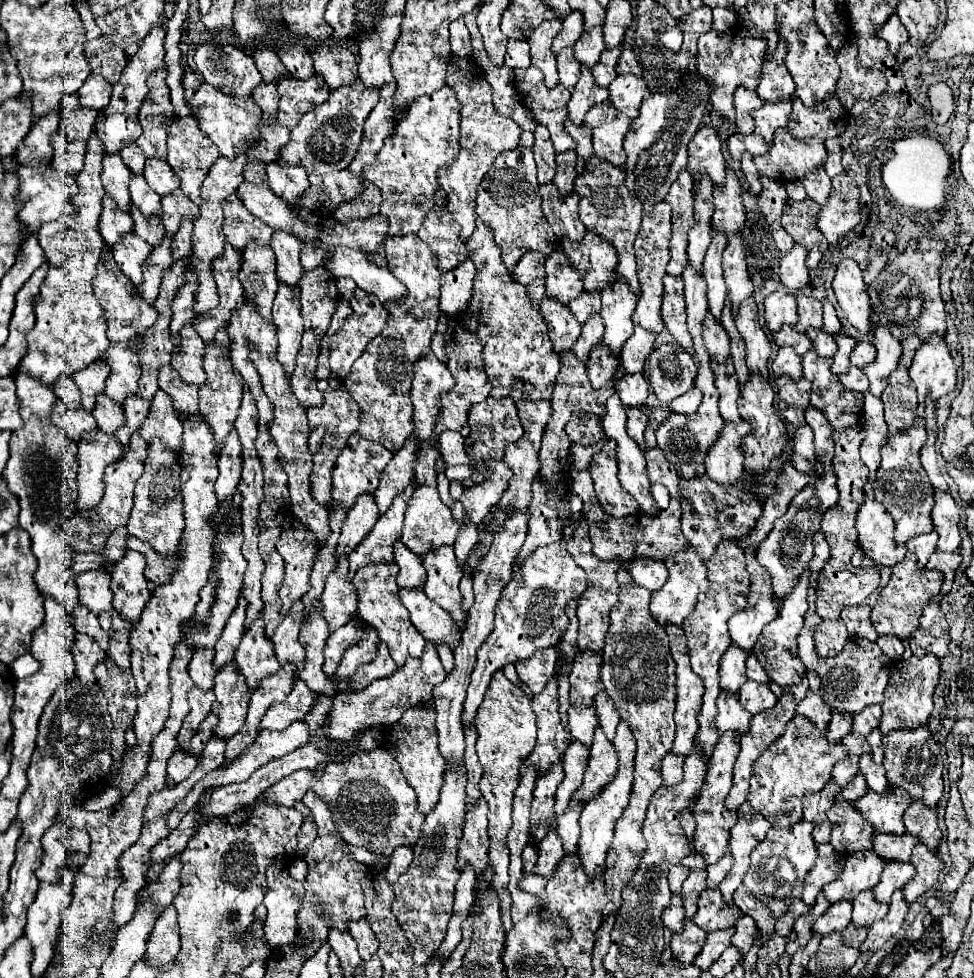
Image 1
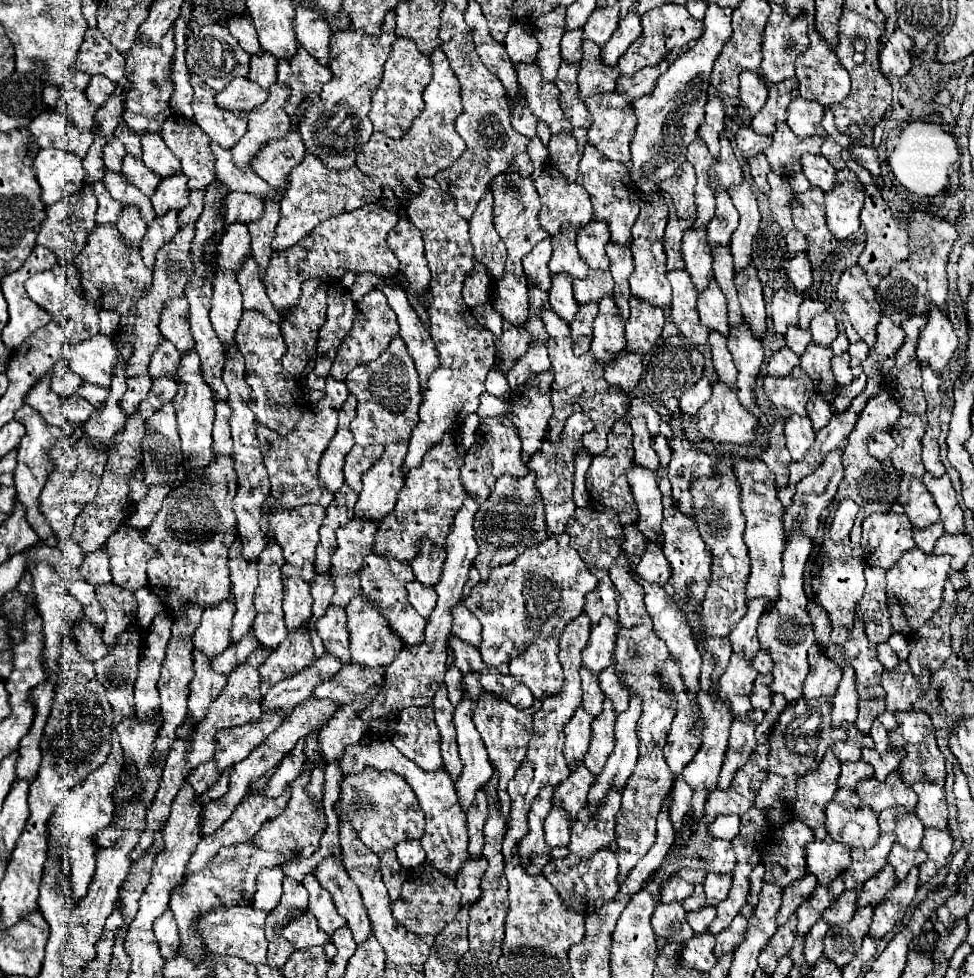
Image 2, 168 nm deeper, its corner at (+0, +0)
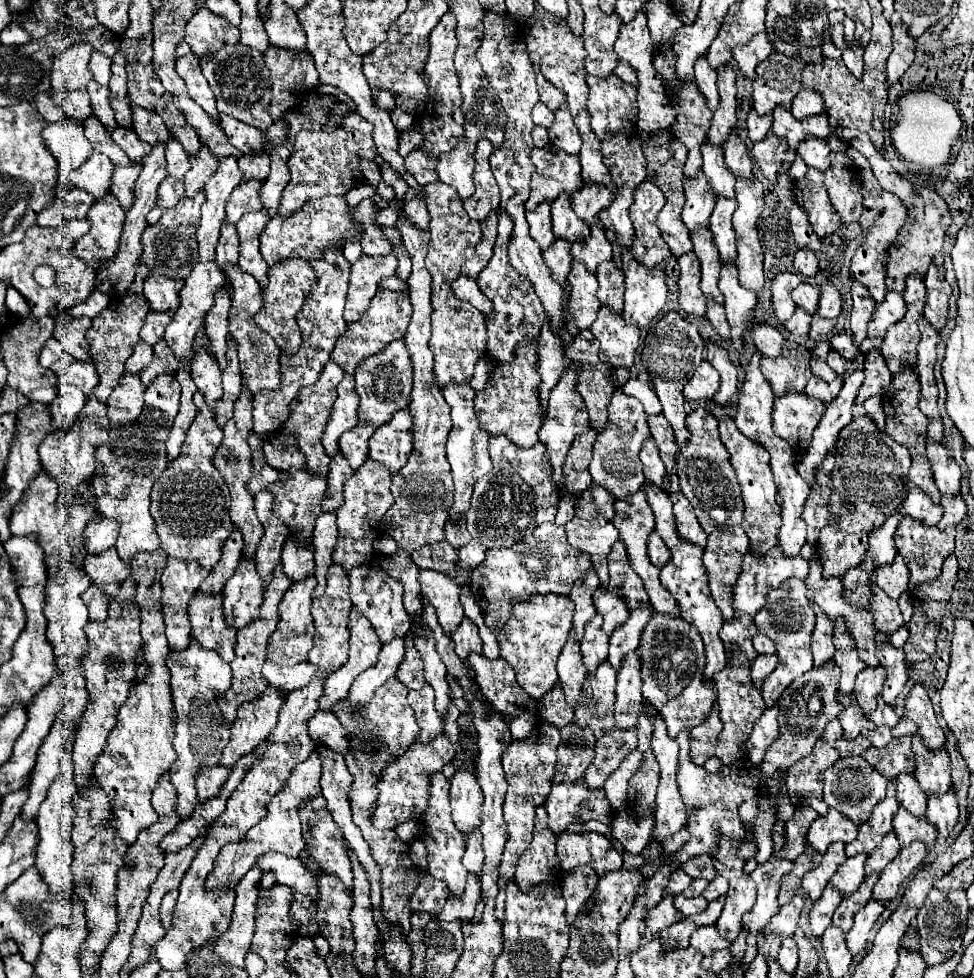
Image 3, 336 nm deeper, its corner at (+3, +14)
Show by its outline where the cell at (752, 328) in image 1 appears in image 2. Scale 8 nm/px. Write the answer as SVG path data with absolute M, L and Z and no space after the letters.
M754 264L736 274L736 290L742 304L742 316L752 326L752 332L758 338L762 338L766 332L766 310L764 310L762 284Z

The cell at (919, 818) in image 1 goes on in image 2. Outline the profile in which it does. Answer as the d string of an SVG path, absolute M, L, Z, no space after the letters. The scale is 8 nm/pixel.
M916 782L914 792L918 794L916 816L926 828L946 828L948 824L948 804L944 782Z

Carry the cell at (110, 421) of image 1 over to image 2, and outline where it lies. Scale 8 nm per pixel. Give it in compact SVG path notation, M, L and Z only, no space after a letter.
M82 382L76 390L78 396L82 396L84 400L88 400L94 408L100 408L108 396L108 388L102 386L90 386L90 382Z

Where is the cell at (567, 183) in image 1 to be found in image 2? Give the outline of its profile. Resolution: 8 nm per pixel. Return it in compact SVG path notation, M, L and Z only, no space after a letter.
M552 134L550 144L550 164L560 170L570 182L578 178L578 164L580 164L580 152L576 150L576 140L572 134Z

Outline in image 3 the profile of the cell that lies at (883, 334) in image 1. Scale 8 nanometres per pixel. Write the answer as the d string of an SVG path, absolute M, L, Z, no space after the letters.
M887 292L885 300L879 302L875 308L875 316L869 324L869 338L877 338L877 342L881 342L881 338L885 336L885 330L897 324L903 316L905 316L903 296L899 292Z

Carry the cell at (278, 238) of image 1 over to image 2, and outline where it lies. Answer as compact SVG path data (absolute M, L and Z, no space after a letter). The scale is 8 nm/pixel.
M306 154L304 160L290 172L290 186L280 202L280 222L276 226L272 250L286 250L310 234L310 230L322 220L358 210L370 202L380 202L380 198L380 186L374 186L374 182L370 182L370 178L366 178L366 174L362 174L356 166L350 166L348 170L330 170L322 164L322 160L314 158L314 154Z

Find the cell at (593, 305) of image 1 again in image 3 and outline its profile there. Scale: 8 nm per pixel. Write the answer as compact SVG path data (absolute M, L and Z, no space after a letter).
M595 222L591 224L591 234L583 244L573 244L571 246L571 256L573 260L581 262L587 272L595 274L599 264L605 260L611 260L611 244L603 236L603 224Z

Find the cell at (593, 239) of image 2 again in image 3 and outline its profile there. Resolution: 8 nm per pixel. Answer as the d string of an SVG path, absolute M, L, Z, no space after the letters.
M585 184L583 192L577 192L575 196L571 196L571 200L575 214L583 222L591 224L597 220L597 214L613 202L613 196L607 192L607 188L599 188L597 184Z

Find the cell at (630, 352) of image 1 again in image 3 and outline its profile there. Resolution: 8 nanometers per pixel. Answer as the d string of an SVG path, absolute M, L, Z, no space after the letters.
M623 252L625 274L625 310L623 320L637 328L647 326L665 306L667 286L663 270L643 268L631 252Z

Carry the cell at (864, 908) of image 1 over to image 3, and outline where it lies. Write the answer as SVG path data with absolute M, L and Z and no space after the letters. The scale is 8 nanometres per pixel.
M889 832L881 844L869 854L867 862L865 862L865 878L871 876L873 872L883 872L883 868L887 864L891 864L895 860L895 856L899 854L899 842L895 840L895 834Z

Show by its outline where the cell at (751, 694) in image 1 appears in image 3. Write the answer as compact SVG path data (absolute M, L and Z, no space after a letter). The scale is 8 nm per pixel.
M775 654L755 658L755 662L751 664L751 678L753 678L755 688L761 688L763 680L775 670L775 666L777 666L777 656Z

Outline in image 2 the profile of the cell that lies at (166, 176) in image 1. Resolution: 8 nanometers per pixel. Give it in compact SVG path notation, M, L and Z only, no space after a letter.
M144 134L142 136L142 160L150 170L160 174L162 178L180 170L178 158L164 144L160 134Z

